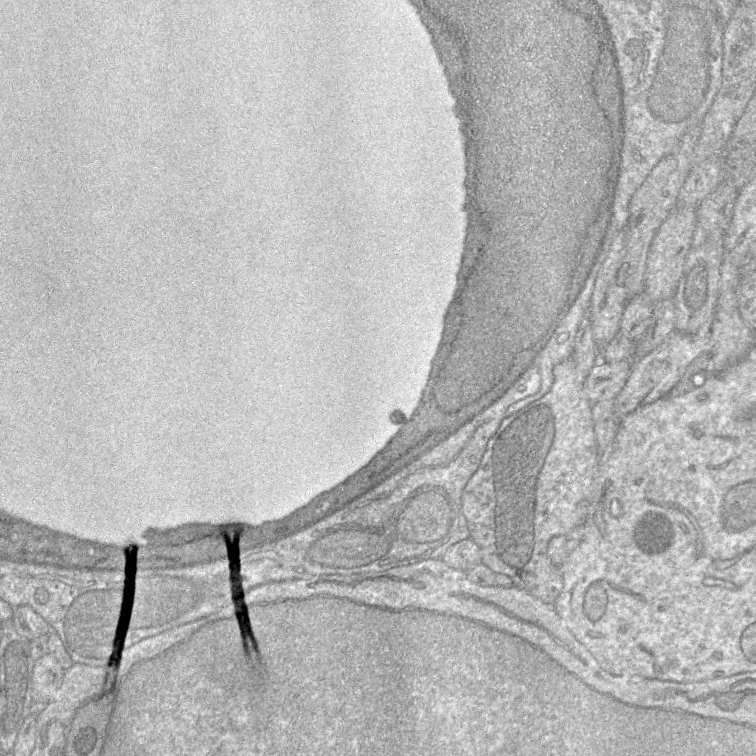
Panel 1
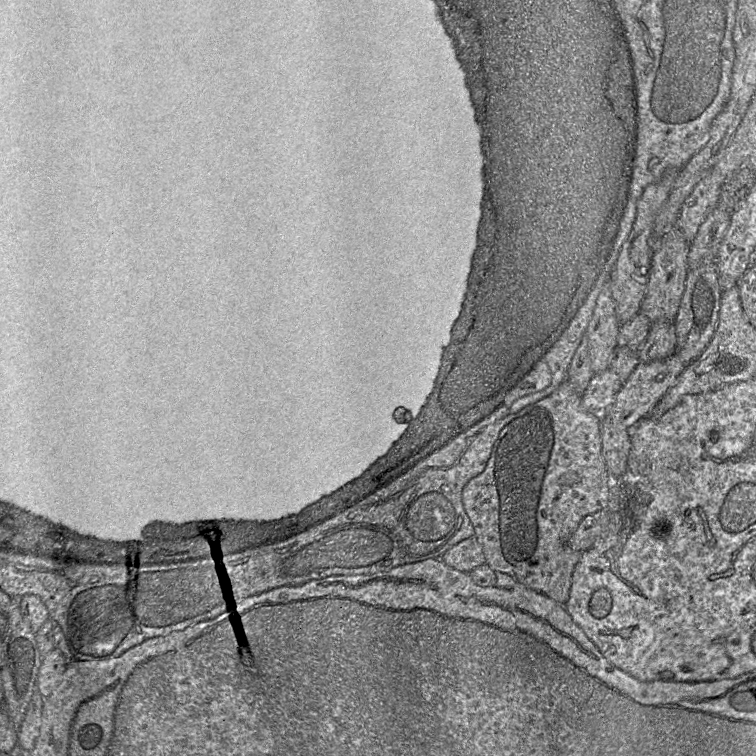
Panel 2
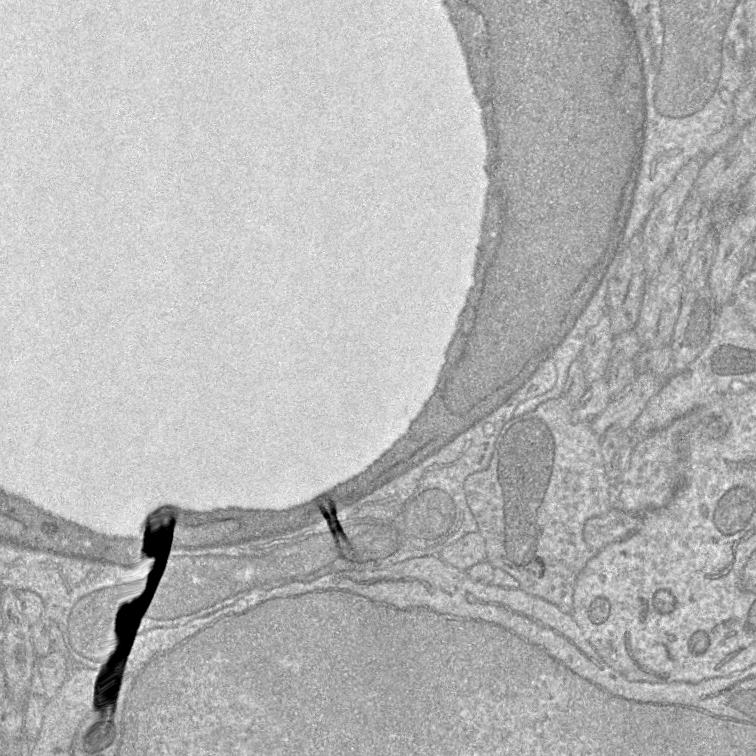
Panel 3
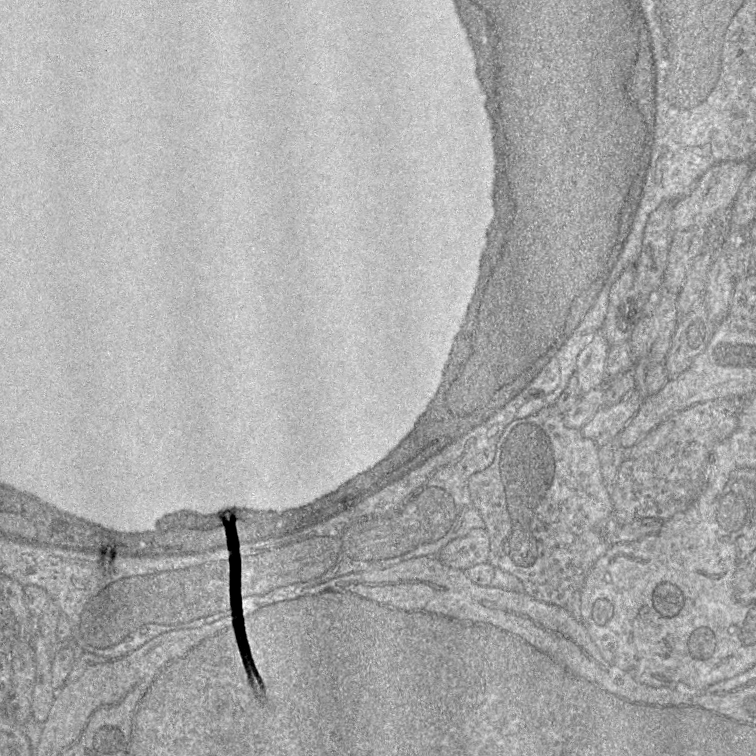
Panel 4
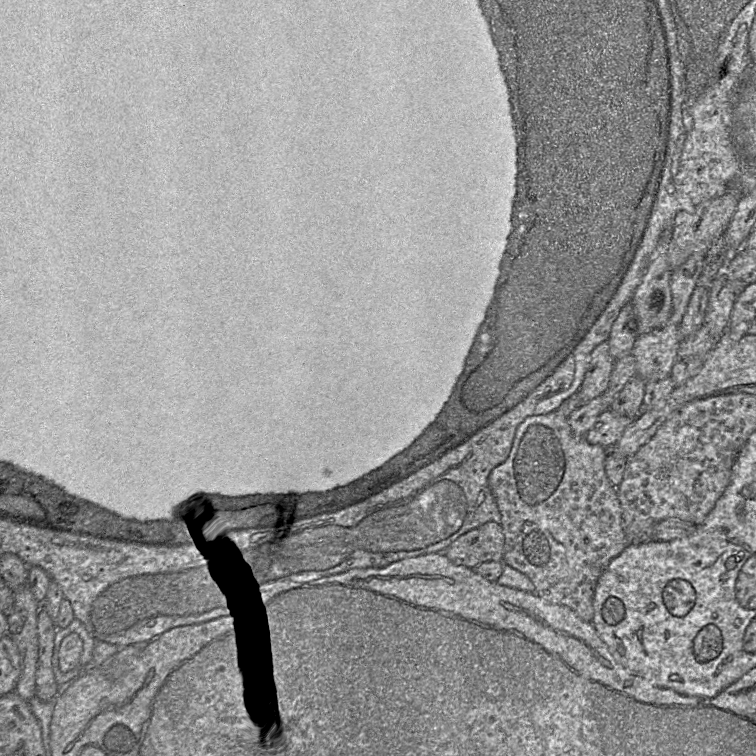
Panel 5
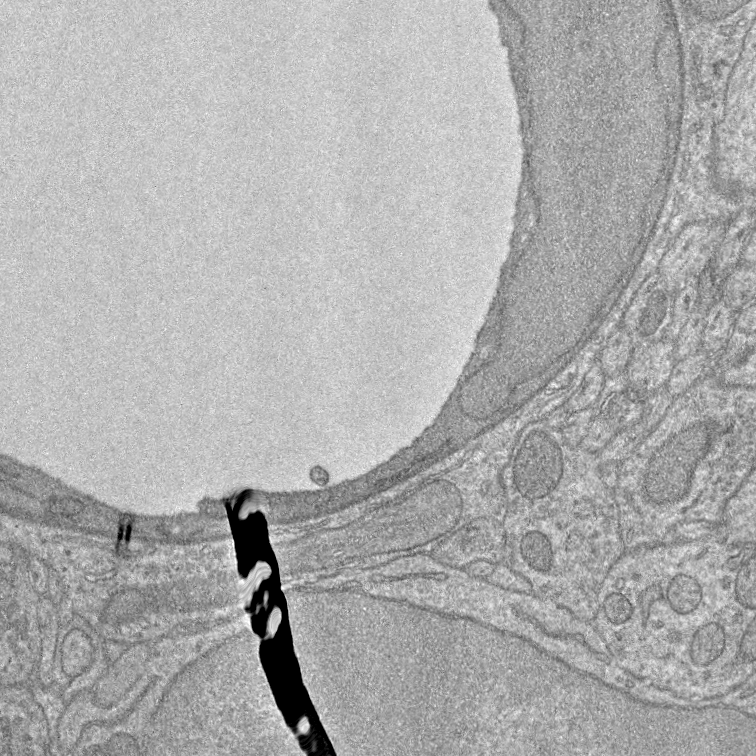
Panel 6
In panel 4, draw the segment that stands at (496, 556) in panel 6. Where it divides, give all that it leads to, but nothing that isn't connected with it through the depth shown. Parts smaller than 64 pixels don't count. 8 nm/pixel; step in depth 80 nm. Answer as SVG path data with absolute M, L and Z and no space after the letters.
M485 528L473 529L464 537L447 544L438 554L446 565L466 571L489 559L489 536Z

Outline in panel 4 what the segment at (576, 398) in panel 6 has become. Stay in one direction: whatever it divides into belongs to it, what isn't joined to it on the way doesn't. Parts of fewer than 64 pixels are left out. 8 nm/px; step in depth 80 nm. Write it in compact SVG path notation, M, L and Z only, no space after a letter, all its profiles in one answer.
M599 330L579 354L574 374L583 394L603 386L606 382L606 360L610 347L602 330Z

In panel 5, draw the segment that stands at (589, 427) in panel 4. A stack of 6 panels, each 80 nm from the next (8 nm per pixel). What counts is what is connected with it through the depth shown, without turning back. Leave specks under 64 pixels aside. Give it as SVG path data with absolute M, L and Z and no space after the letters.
M605 410L585 434L585 439L590 444L612 448L633 420L634 418L616 414L612 410Z

